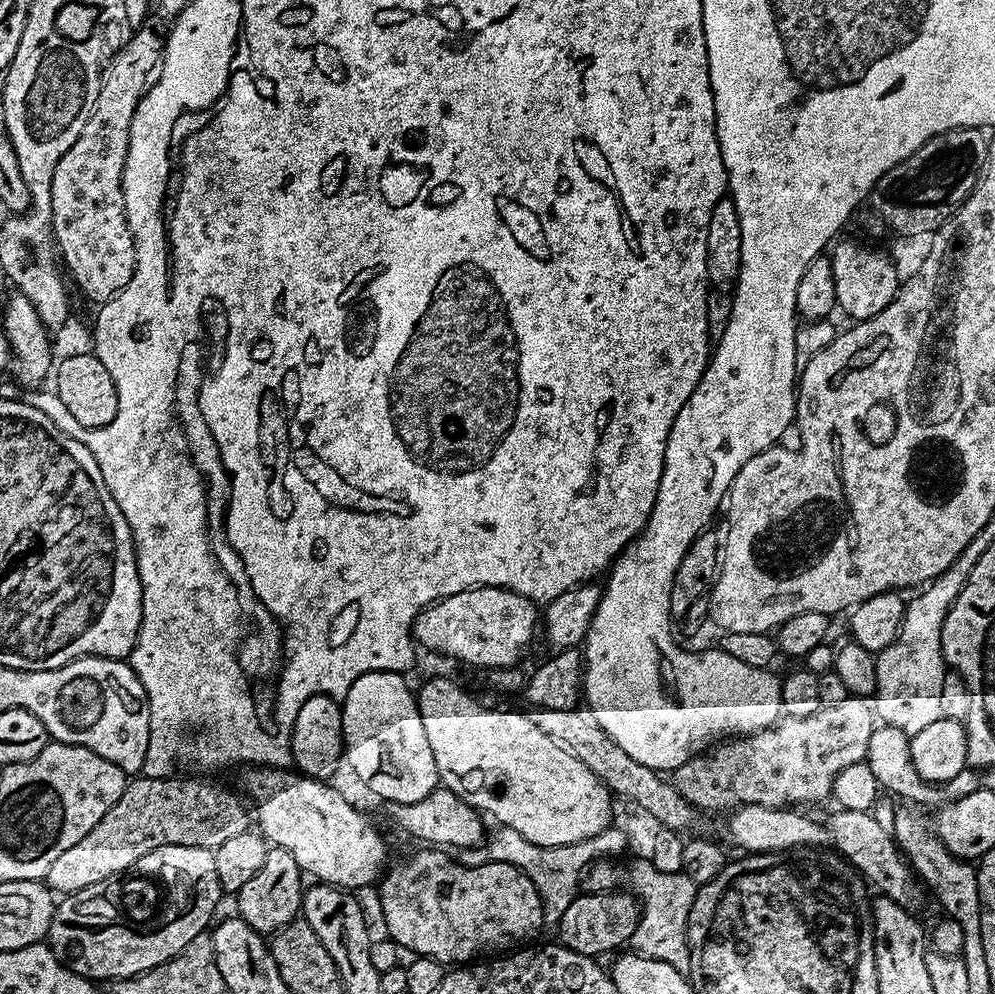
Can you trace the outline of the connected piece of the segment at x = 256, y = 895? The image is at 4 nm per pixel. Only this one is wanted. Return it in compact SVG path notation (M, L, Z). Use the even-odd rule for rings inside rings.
M269 847L266 863L240 892L235 893L236 908L239 919L261 934L275 934L297 919L302 912L302 873L298 862L294 862L294 854L285 848Z

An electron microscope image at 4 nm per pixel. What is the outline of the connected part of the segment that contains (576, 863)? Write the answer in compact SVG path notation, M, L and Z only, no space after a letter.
M610 826L604 832L600 832L589 840L583 840L577 844L567 844L557 848L543 848L518 834L518 830L501 827L500 833L485 846L471 847L461 851L458 856L459 863L468 868L477 868L483 864L512 864L515 868L525 872L532 885L538 890L540 900L544 904L544 919L549 925L559 925L566 906L570 906L573 896L577 895L582 877L589 871L593 862L601 858L614 858L628 844L628 836L617 826Z

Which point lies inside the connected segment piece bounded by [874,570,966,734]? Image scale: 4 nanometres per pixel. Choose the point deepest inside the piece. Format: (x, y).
(910, 671)

